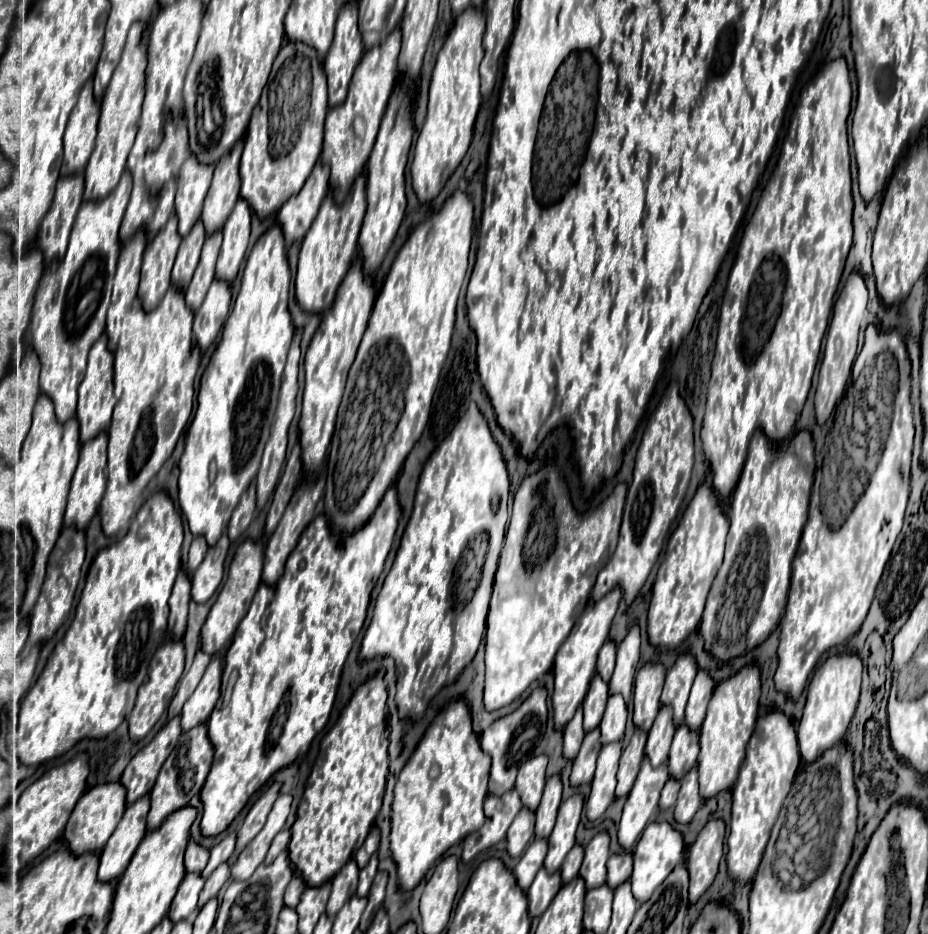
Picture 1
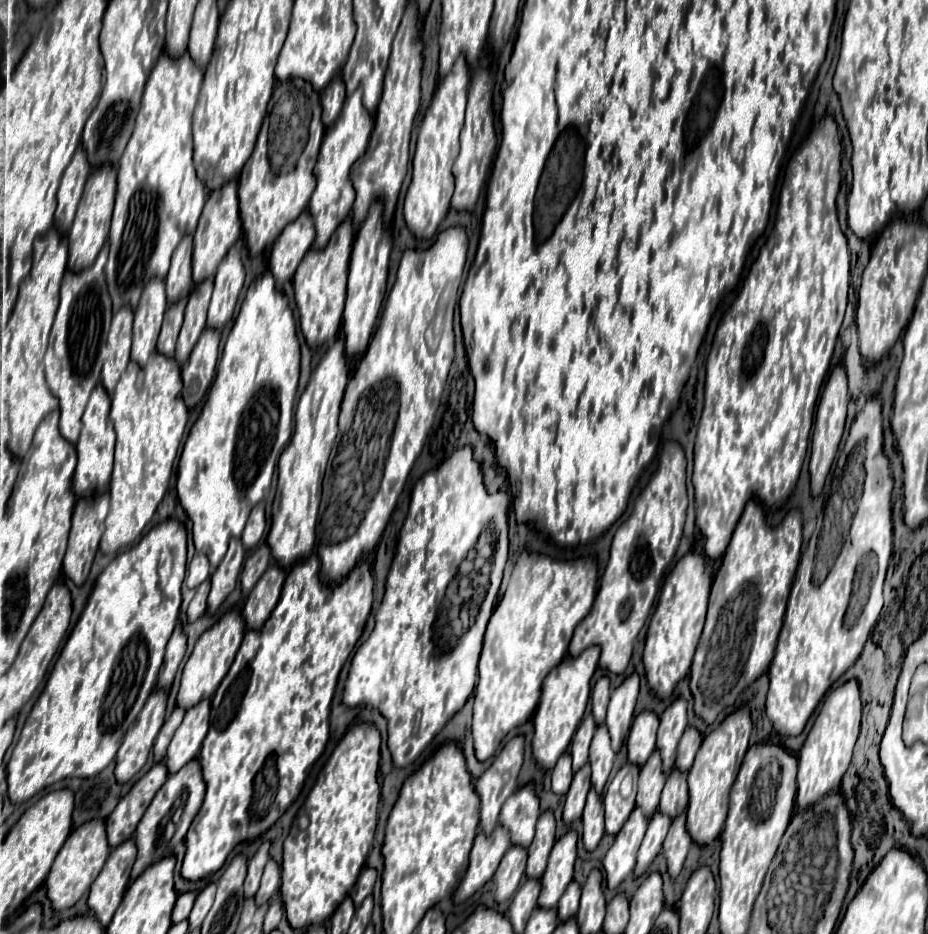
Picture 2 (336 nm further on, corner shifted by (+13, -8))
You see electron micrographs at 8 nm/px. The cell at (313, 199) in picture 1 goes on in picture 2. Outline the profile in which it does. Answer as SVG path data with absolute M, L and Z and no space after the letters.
M303 212L295 222L285 226L281 236L275 240L269 258L269 270L275 278L275 288L281 290L285 282L293 280L293 274L303 256L309 252L313 240L315 228L309 212Z

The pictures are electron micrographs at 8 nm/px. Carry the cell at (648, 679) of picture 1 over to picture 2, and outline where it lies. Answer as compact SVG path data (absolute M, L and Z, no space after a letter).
M641 712L633 720L633 726L627 738L627 750L629 750L631 764L643 766L647 758L653 754L657 728L659 728L659 718L653 712Z

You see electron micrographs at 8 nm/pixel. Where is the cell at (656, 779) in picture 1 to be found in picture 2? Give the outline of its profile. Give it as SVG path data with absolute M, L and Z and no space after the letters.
M635 808L625 826L621 828L621 832L615 836L615 844L603 858L609 890L615 890L633 872L635 856L645 836L645 830L647 830L647 818L639 808Z

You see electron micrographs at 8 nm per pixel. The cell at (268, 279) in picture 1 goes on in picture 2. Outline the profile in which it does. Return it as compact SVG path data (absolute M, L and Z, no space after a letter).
M265 272L247 290L203 412L193 424L179 458L177 496L193 522L195 550L209 556L213 570L221 564L229 540L241 536L251 508L265 498L277 460L291 440L299 358L289 300L275 290L273 276Z

